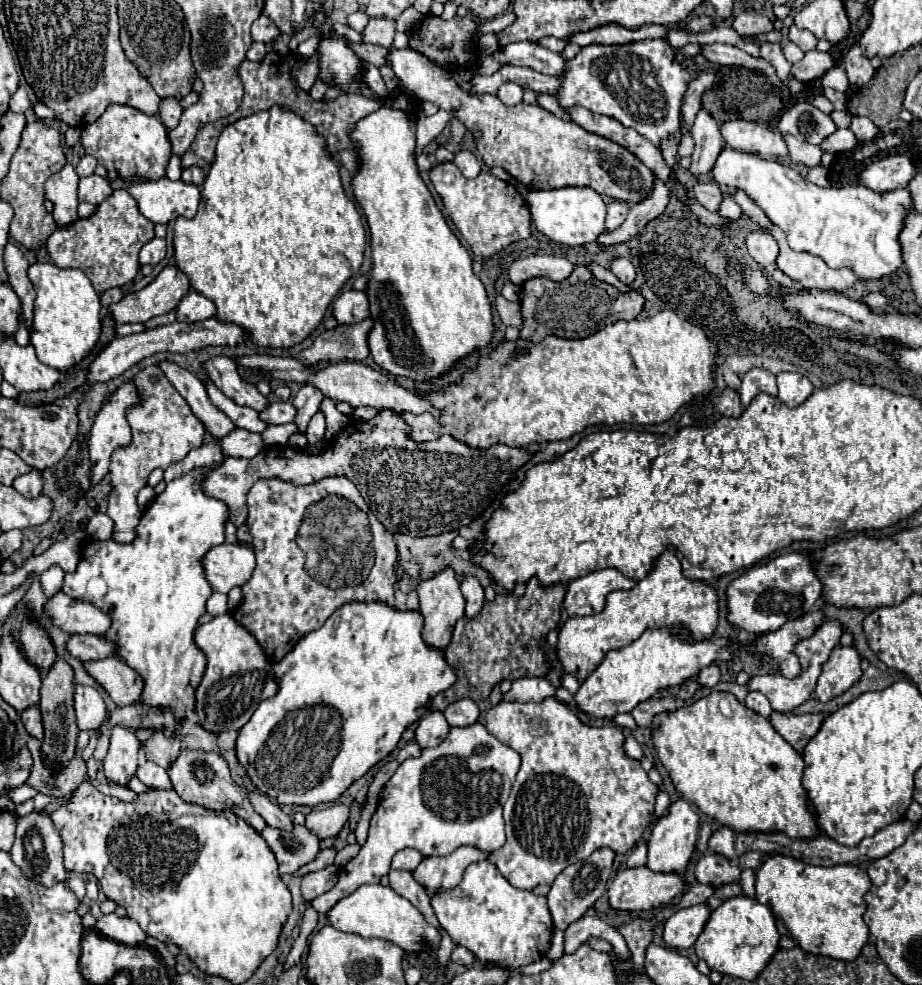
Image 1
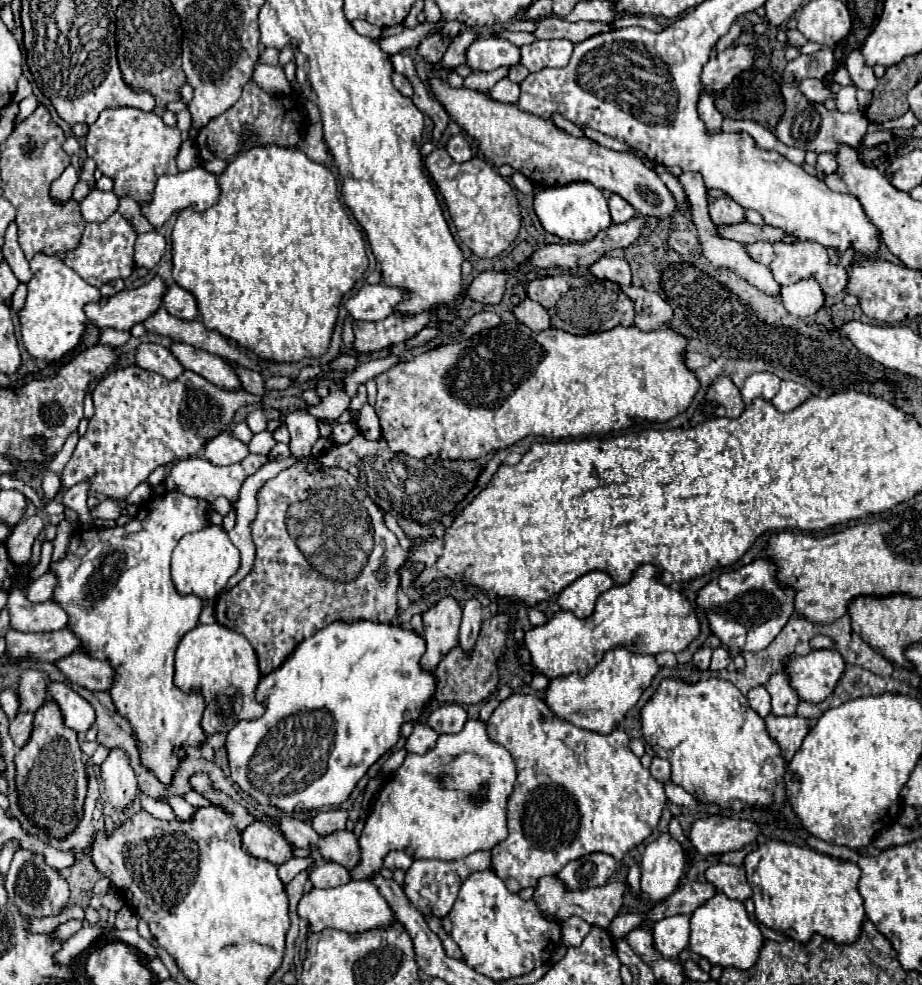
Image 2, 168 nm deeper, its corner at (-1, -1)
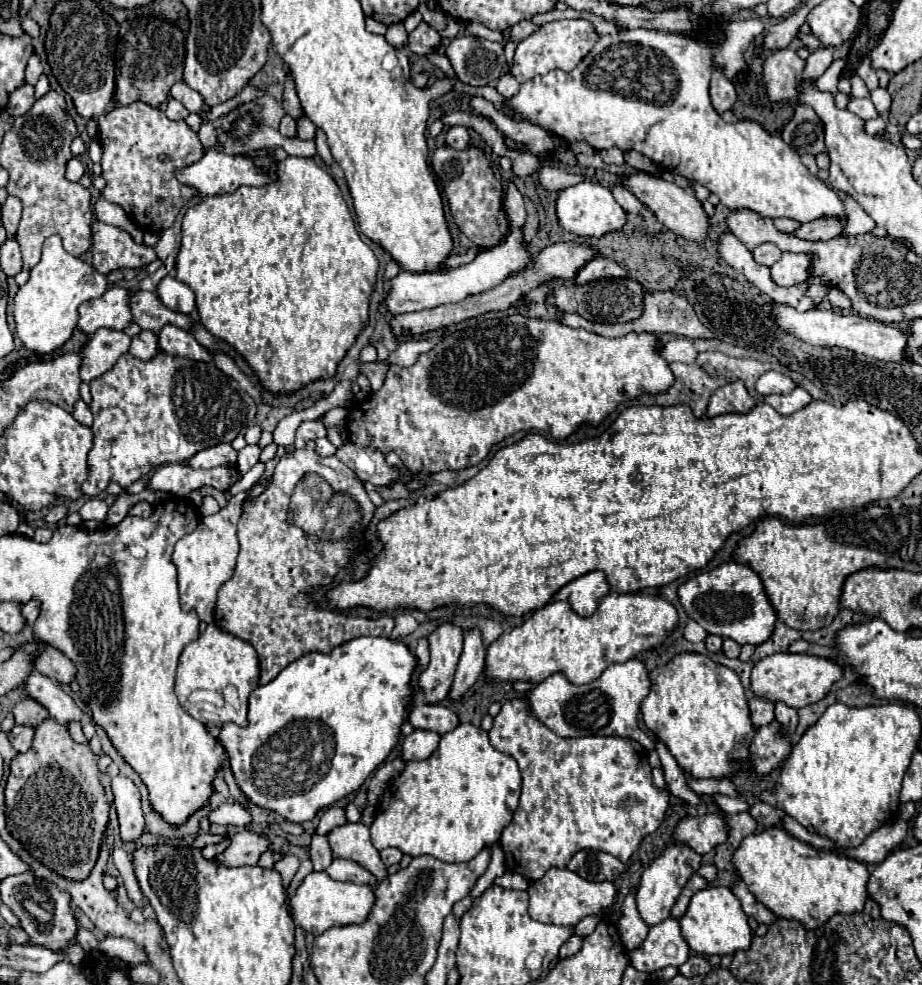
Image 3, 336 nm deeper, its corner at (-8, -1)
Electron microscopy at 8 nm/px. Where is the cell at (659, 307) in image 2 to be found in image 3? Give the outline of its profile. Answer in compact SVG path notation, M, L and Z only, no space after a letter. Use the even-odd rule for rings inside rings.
M663 291L663 293L647 293L645 295L645 307L643 307L643 315L635 321L629 323L595 323L595 321L587 321L585 317L579 317L577 313L569 313L563 315L561 323L569 325L569 327L583 327L587 331L599 333L599 335L607 335L607 337L623 337L631 331L635 333L673 333L673 335L681 335L681 337L689 337L689 339L711 339L713 333L699 321L695 309L679 295L671 293L671 291Z

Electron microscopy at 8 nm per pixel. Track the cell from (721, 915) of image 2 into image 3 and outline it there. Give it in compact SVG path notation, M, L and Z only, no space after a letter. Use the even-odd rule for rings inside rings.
M707 887L691 897L687 913L679 919L679 927L687 945L701 955L727 955L737 949L749 949L751 929L739 899L727 887Z

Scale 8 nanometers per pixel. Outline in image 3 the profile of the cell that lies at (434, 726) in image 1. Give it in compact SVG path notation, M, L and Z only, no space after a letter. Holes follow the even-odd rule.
M415 729L411 735L403 739L401 745L401 759L403 761L419 761L431 757L431 753L439 745L439 735L423 729Z

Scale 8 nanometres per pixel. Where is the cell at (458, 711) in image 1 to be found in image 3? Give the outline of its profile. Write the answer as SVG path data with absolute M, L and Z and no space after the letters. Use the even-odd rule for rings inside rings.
M415 701L411 705L407 721L417 729L429 729L439 735L443 735L459 725L459 719L451 709L447 709L443 705L431 705L425 701Z

